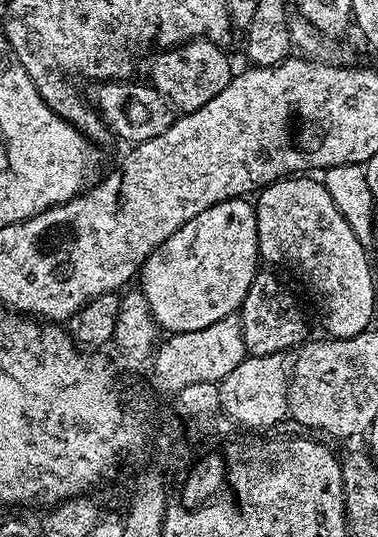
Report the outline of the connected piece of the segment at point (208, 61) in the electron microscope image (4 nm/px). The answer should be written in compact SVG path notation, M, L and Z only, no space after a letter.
M200 38L156 51L156 56L151 60L149 83L180 113L197 110L205 106L205 102L217 98L217 94L221 94L221 90L229 86L233 69L223 50L213 41Z

